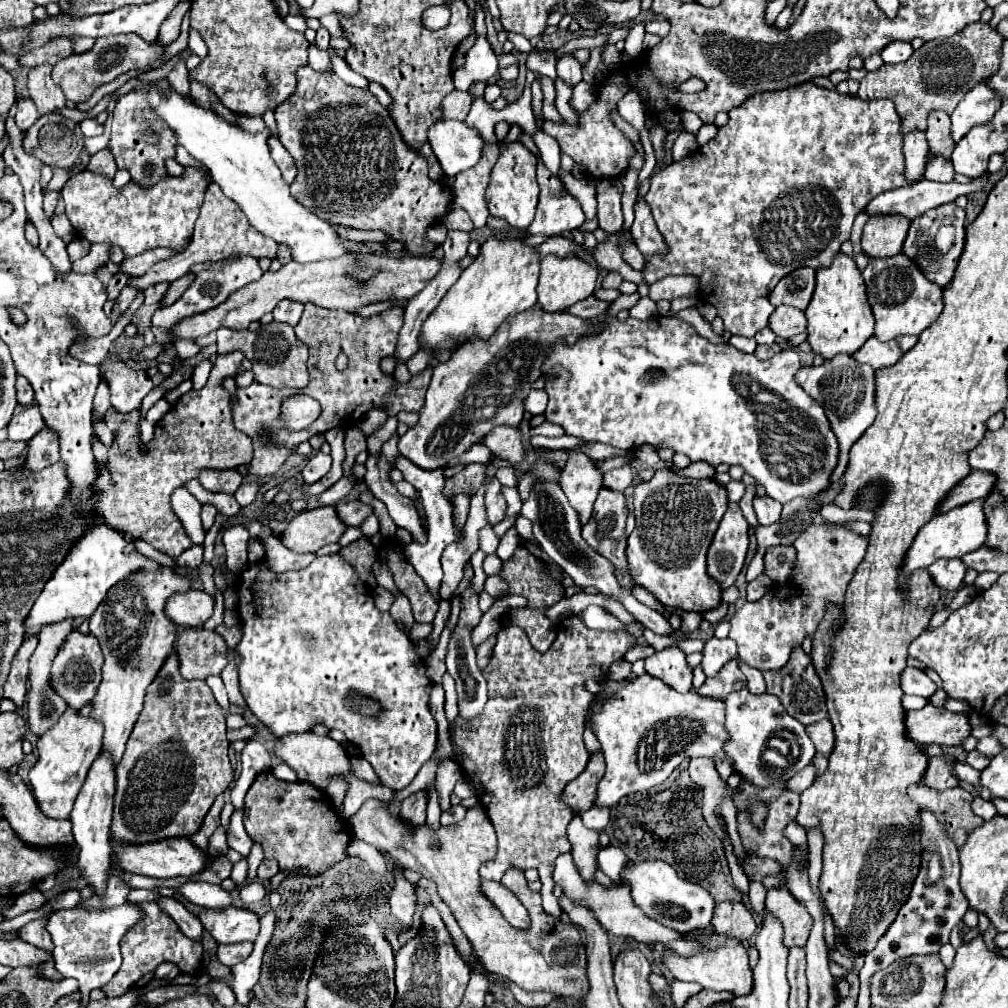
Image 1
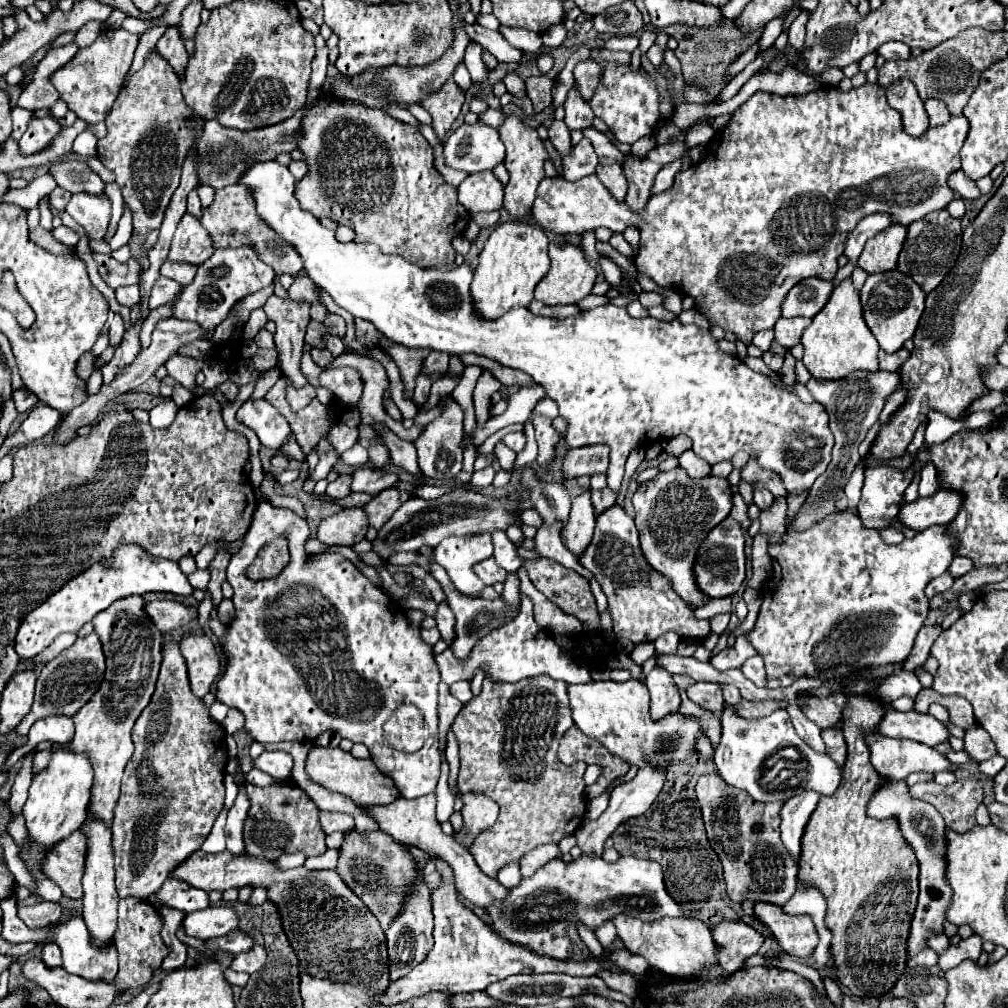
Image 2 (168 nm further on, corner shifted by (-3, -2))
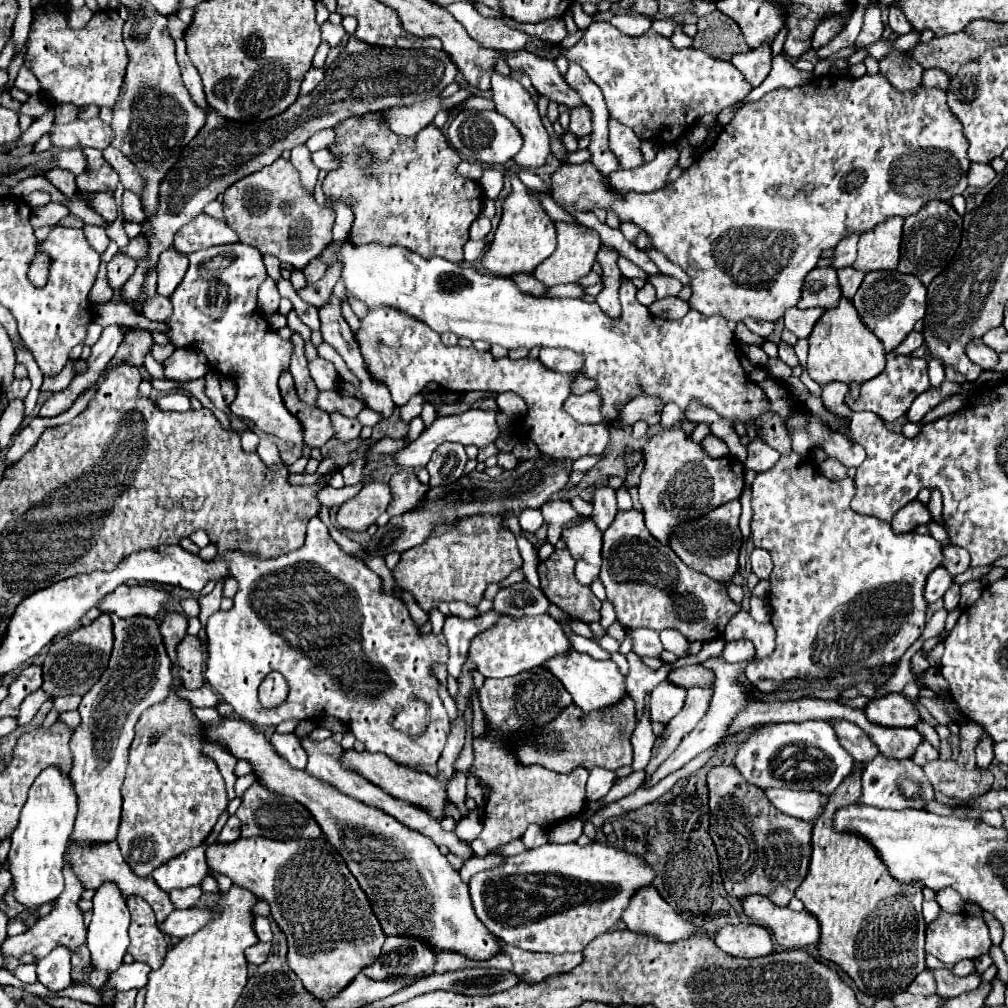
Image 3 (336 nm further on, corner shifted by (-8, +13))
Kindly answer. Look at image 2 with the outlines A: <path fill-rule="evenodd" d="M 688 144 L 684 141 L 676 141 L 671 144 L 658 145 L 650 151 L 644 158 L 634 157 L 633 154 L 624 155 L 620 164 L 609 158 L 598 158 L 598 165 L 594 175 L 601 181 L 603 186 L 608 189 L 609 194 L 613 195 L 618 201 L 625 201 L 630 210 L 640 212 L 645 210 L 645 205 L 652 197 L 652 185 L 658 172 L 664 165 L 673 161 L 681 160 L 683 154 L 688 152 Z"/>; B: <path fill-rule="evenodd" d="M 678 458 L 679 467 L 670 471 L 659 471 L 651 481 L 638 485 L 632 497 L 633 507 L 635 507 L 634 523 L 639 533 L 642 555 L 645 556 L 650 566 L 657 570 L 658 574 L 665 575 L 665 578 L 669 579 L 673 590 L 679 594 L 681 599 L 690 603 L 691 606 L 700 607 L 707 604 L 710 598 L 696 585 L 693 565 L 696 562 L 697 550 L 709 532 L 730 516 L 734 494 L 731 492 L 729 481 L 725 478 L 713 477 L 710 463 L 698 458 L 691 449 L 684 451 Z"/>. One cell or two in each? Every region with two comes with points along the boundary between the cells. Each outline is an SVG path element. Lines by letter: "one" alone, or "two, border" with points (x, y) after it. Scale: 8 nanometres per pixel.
A: two, border (620, 163), (626, 185), (624, 199)
B: two, border (680, 465), (693, 477), (710, 474)

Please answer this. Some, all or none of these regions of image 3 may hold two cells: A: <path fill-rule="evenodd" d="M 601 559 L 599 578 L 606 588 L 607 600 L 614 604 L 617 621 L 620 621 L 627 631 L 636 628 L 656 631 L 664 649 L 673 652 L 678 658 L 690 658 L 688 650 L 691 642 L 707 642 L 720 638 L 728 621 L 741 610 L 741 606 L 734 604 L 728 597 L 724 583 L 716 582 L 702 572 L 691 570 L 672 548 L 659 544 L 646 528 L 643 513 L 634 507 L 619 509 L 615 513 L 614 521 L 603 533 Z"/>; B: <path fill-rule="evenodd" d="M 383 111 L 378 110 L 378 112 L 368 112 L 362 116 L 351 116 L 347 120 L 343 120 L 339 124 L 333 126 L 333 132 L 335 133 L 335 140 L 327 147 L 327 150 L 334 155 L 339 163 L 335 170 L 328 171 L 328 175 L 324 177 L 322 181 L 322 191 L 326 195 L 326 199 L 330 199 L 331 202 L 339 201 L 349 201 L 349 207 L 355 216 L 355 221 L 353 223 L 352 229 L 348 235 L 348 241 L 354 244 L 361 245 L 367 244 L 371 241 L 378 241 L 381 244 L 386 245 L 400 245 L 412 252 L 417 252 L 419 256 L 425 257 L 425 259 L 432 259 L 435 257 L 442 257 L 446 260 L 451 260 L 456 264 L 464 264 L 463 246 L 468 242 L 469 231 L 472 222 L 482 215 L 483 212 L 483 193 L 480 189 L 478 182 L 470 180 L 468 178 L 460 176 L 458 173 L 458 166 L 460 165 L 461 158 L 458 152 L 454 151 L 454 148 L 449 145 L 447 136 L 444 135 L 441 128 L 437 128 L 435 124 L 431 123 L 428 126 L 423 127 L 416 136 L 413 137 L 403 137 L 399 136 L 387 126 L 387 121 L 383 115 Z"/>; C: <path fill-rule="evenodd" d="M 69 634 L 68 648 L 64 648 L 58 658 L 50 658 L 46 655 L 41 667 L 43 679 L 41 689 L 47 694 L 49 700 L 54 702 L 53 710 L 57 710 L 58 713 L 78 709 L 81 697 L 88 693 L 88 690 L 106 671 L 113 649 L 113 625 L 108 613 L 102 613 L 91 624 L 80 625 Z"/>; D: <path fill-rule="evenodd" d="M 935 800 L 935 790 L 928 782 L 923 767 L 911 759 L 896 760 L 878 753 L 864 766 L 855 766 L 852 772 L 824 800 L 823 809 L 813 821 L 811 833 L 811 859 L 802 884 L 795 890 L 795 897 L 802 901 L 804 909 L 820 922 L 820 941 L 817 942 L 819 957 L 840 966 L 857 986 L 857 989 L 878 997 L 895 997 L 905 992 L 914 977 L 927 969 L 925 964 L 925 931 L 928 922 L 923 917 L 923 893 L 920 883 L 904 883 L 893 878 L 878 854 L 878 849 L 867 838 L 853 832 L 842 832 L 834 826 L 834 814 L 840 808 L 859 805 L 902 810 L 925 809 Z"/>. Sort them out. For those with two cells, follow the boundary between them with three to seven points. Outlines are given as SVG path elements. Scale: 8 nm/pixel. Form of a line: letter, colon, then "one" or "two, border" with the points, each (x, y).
A: two, border (659, 633), (665, 628), (674, 627), (691, 641)
B: one
C: two, border (80, 697), (77, 694), (70, 694), (52, 700)
D: two, border (862, 766), (860, 776), (861, 802)

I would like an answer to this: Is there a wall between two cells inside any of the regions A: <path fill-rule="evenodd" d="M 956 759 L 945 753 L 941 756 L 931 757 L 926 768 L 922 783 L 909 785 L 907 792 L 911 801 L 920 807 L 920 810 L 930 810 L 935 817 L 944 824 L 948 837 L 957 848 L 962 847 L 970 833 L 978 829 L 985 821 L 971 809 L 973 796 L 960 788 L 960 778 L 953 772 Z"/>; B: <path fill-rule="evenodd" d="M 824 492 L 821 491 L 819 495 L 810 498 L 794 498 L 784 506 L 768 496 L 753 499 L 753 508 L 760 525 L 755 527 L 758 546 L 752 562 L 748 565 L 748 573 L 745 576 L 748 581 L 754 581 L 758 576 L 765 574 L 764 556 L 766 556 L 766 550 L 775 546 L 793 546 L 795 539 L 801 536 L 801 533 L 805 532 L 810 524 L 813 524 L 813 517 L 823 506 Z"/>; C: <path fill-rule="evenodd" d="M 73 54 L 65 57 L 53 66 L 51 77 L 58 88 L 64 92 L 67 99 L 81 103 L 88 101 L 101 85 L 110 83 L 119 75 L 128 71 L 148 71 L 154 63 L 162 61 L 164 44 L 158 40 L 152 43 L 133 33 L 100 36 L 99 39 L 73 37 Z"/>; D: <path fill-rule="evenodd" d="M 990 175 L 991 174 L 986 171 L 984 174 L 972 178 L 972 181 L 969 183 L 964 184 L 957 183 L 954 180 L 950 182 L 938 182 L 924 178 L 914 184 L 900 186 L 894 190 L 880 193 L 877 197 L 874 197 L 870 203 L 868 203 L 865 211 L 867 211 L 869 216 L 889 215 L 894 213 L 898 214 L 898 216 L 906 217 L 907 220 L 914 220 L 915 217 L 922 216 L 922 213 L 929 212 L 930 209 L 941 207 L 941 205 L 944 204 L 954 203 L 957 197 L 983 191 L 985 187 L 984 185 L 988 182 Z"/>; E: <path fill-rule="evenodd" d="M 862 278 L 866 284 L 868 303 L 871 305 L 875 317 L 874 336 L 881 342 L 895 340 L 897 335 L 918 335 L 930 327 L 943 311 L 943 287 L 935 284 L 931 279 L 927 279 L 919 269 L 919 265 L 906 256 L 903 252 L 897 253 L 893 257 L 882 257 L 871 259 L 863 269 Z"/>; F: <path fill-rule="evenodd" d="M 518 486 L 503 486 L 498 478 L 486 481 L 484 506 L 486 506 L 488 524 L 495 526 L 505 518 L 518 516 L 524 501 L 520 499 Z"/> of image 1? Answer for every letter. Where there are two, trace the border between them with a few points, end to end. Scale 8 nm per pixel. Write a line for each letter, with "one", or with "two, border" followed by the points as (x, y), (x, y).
A: two, border (922, 783), (938, 791), (959, 787)
B: two, border (783, 506), (777, 521), (767, 525), (760, 524)
C: two, border (95, 40), (94, 44), (87, 51), (73, 52)
D: one
E: one
F: two, border (502, 485), (499, 491), (506, 504), (504, 518)

